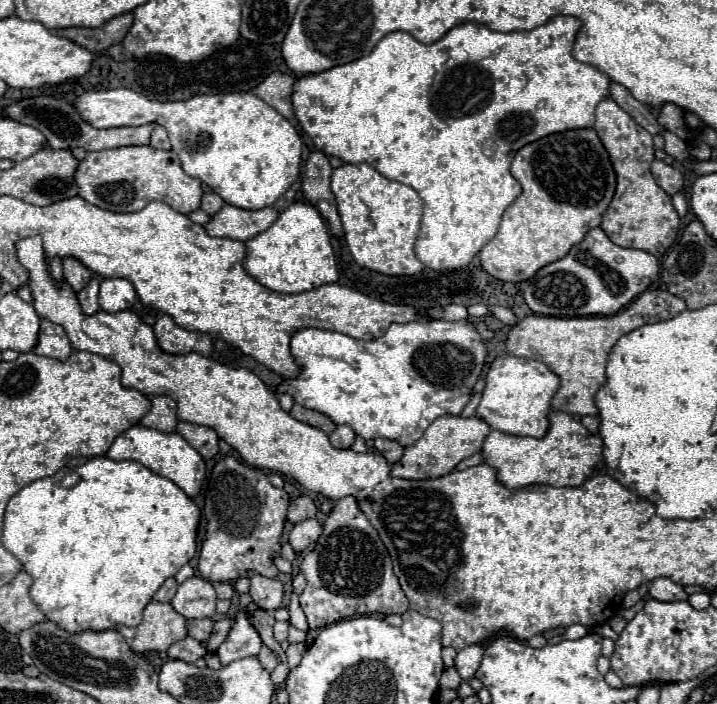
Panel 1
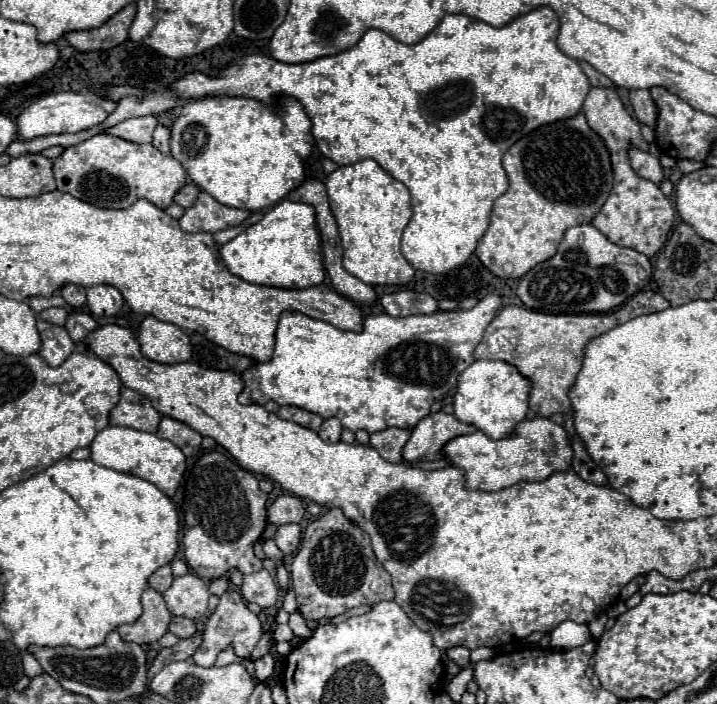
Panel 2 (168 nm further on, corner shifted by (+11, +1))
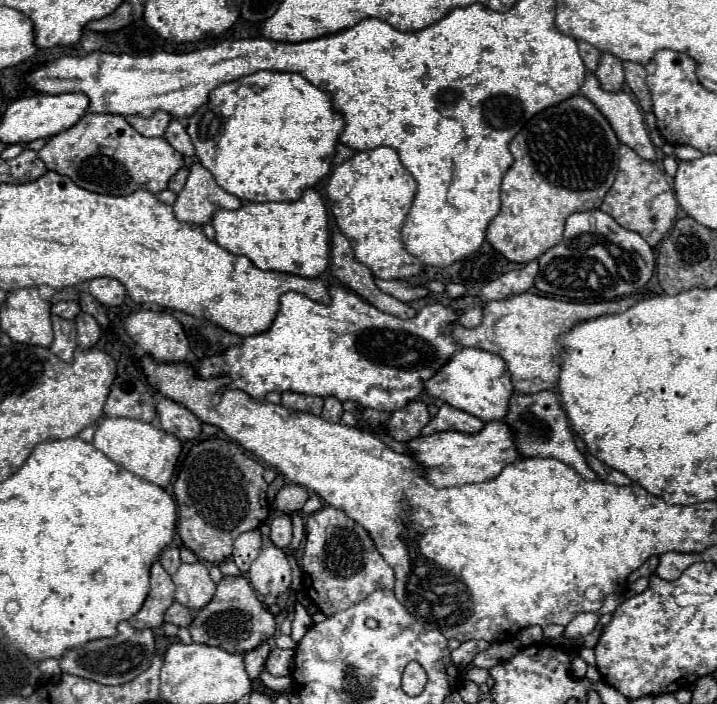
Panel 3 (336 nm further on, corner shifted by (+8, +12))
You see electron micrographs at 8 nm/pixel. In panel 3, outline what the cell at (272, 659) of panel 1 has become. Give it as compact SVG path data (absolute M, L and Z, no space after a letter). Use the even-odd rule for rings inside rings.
M281 648L271 650L271 654L265 662L267 672L273 676L289 676L291 668L293 668L293 654L295 654L295 650L281 650Z

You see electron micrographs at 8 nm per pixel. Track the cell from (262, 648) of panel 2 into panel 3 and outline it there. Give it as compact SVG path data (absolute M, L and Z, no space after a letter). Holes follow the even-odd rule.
M261 642L257 648L253 648L253 650L249 650L245 654L245 668L247 668L247 674L249 674L251 680L257 678L259 672L263 670L263 664L265 664L265 660L269 656L269 650L271 650L269 644Z

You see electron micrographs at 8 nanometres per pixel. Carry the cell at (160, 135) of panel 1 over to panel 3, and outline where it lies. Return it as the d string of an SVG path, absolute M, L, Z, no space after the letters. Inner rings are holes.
M171 120L167 130L165 130L165 136L163 136L175 150L181 150L183 156L193 156L195 150L193 150L193 144L185 132L185 126L179 122L179 120Z

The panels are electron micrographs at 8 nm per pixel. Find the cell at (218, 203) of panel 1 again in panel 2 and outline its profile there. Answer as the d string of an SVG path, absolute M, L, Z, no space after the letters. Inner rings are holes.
M184 185L176 195L174 195L174 203L178 203L180 207L190 207L196 201L196 195L200 193L198 185Z

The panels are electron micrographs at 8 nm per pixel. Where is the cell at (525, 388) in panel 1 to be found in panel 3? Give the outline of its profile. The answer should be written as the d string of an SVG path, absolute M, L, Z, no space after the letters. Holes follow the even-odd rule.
M461 348L455 352L451 360L431 380L425 382L425 388L431 396L441 398L453 408L473 414L483 422L503 420L503 416L507 416L507 400L513 392L505 360L479 348Z

